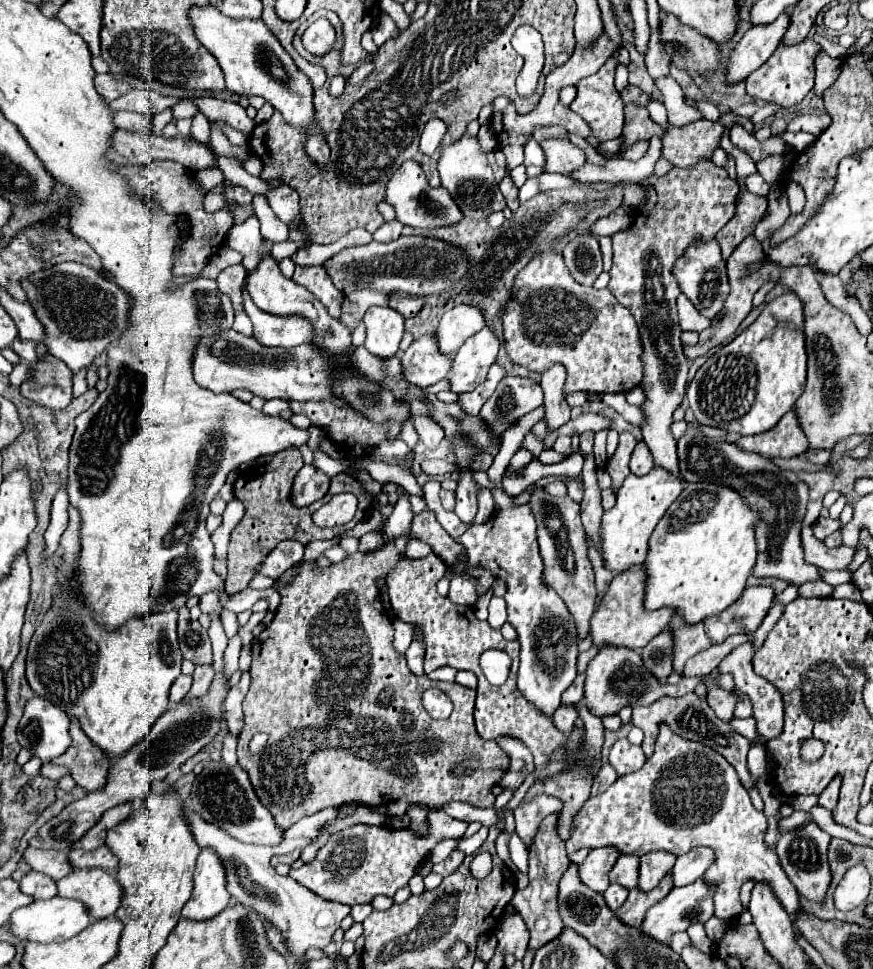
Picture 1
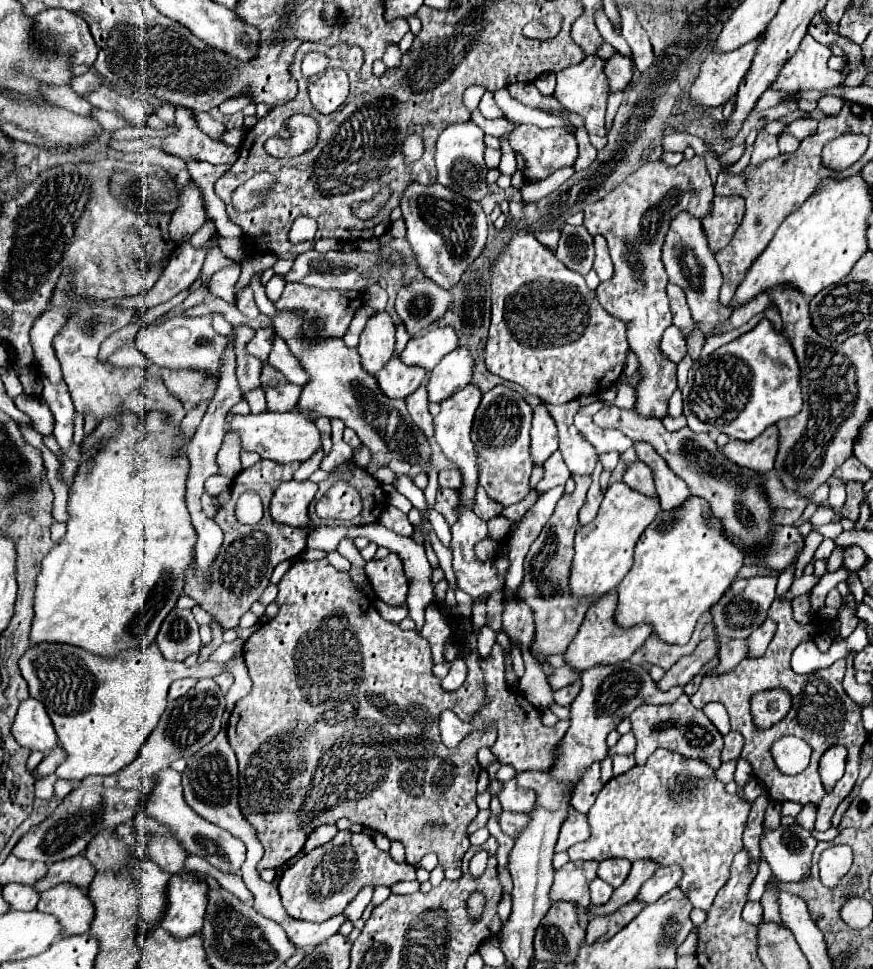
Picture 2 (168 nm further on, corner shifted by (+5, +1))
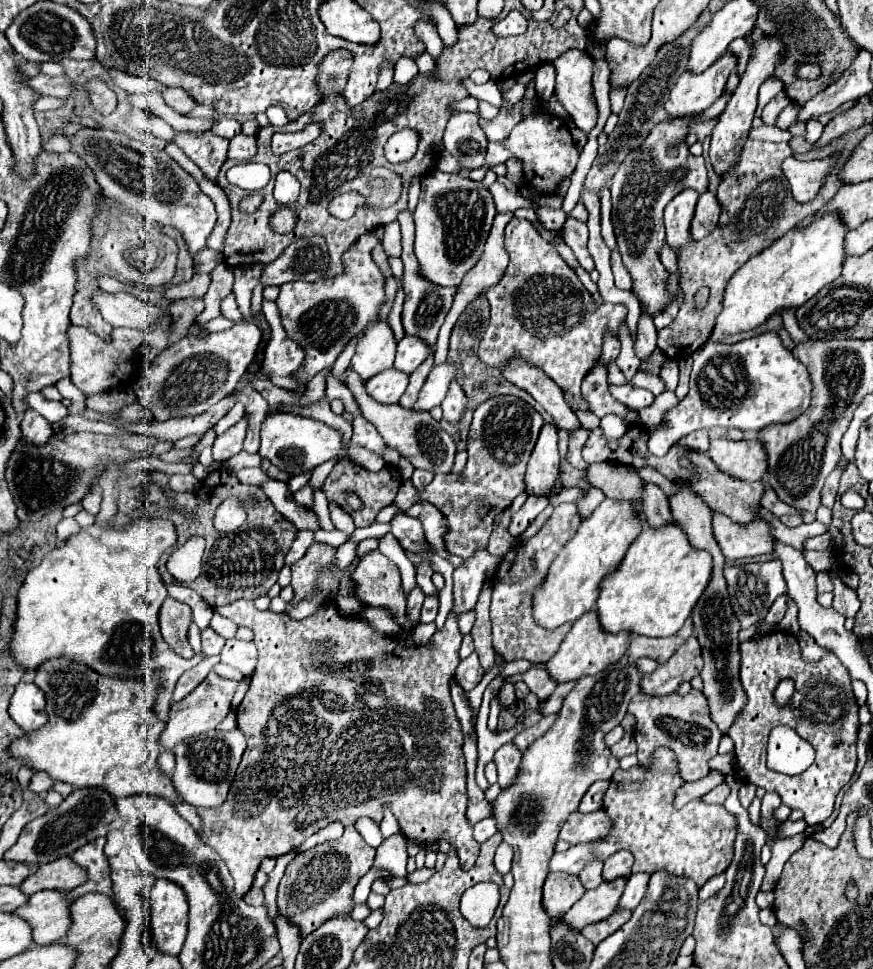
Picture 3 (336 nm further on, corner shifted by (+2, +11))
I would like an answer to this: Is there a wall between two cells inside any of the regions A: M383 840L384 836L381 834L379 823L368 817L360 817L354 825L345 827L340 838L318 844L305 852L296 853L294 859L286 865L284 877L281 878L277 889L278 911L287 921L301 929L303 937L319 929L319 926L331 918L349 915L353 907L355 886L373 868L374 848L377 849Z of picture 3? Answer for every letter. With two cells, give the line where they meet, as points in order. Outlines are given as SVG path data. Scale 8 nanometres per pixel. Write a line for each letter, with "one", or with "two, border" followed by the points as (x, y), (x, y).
A: two, border (354, 825), (354, 829), (363, 839), (374, 847)

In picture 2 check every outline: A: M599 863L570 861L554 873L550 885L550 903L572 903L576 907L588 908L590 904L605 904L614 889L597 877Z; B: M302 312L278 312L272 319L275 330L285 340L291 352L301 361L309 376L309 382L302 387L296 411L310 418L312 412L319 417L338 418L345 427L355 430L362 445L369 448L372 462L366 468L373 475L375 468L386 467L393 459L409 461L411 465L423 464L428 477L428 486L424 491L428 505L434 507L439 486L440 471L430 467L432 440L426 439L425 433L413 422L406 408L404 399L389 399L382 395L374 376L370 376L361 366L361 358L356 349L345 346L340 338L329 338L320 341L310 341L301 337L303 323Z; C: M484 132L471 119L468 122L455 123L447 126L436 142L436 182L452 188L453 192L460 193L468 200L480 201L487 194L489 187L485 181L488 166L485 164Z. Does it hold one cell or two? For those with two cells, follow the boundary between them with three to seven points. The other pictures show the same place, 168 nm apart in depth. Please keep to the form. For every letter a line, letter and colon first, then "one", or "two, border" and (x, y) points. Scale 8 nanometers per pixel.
A: two, border (596, 877), (588, 884), (589, 900), (591, 903)
B: one
C: one

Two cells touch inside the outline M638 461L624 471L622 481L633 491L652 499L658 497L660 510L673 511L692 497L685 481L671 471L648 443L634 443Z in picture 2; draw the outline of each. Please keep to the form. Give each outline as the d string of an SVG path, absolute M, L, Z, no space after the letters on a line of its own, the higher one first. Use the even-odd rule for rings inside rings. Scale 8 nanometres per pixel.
M634 443L638 461L648 465L654 478L660 510L673 511L692 497L685 481L671 471L669 465L657 455L648 443Z
M635 461L628 466L624 471L622 481L628 484L629 488L632 488L633 491L641 493L641 495L648 496L650 499L657 497L652 473L648 465L645 465L641 461Z

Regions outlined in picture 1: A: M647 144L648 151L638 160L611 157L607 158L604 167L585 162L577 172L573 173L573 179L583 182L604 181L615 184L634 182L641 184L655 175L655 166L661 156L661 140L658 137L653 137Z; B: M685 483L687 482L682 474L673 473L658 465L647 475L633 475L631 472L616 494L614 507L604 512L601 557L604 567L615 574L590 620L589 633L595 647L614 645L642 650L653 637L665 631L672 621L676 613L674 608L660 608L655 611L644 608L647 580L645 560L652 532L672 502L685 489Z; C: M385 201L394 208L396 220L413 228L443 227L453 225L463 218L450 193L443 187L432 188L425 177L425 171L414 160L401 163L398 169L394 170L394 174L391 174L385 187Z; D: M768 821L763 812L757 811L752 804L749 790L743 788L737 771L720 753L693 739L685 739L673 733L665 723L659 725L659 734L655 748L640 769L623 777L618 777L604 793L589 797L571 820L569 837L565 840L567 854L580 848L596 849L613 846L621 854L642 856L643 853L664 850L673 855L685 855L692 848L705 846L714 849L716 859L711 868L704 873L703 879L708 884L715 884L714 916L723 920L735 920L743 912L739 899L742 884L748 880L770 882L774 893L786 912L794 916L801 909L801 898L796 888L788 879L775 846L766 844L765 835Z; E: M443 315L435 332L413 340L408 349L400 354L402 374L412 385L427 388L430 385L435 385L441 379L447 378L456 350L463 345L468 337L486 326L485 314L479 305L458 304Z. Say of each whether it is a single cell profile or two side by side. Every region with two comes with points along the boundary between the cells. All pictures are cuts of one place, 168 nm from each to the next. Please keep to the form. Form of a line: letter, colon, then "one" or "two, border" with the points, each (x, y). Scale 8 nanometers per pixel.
A: one
B: two, border (644, 562), (629, 567), (615, 573)
C: one
D: one
E: two, border (435, 331), (439, 349), (444, 353), (453, 354)

